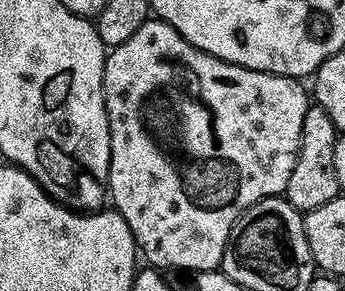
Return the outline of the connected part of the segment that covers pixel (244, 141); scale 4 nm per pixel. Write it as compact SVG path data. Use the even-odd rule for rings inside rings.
M148 17L145 21L145 25L141 25L141 29L137 29L137 33L133 33L133 37L129 37L129 41L125 41L121 45L117 45L107 51L107 60L105 61L105 69L103 70L103 92L105 93L105 109L107 110L107 120L109 121L111 160L109 161L109 173L105 177L105 187L109 192L110 206L118 211L121 217L125 217L125 225L129 225L129 229L133 233L136 248L141 252L142 258L144 255L144 257L151 262L150 266L152 268L168 269L167 267L176 267L177 270L188 271L188 273L216 270L223 262L225 245L229 241L229 233L233 229L237 217L241 217L241 213L245 213L245 209L249 209L257 201L279 197L286 192L287 186L289 185L289 173L293 173L293 165L297 161L299 142L301 141L301 125L305 121L305 113L309 106L309 91L308 88L306 91L306 89L302 87L303 85L304 84L300 82L300 80L291 79L287 75L274 75L268 71L254 71L248 67L242 67L236 63L227 63L223 59L213 57L209 53L197 49L189 41L185 41L185 37L181 37L181 33L177 33L177 29L173 29L173 25L169 25L163 19L156 19L154 17Z

